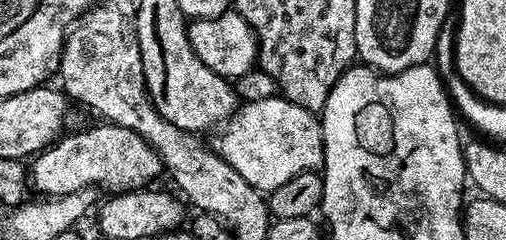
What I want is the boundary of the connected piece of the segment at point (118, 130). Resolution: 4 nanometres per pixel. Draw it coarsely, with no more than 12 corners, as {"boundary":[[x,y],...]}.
{"boundary":[[100,122],[30,160],[45,197],[140,190],[162,172],[134,130]]}

